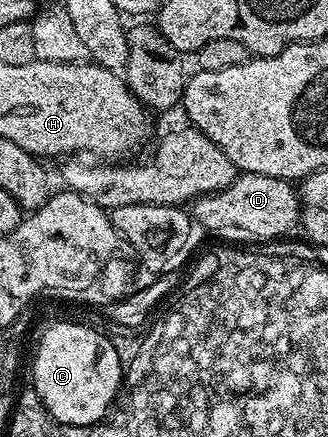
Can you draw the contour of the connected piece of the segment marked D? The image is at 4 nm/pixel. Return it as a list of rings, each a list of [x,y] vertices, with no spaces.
[[[262,173],[237,174],[229,187],[213,195],[191,200],[190,214],[212,235],[228,245],[263,245],[279,240],[300,223],[300,196],[287,179],[266,177]]]

